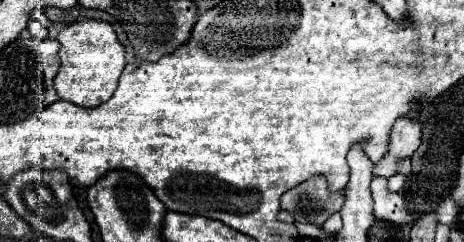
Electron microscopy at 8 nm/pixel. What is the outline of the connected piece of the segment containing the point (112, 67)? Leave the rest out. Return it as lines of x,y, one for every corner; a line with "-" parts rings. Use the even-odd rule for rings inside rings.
80,20
74,24
64,24
58,34
58,42
62,44
62,66
58,76
54,78
58,96
82,108
96,108
106,102
114,94
118,78
126,66
124,46
118,42
112,26
98,20

